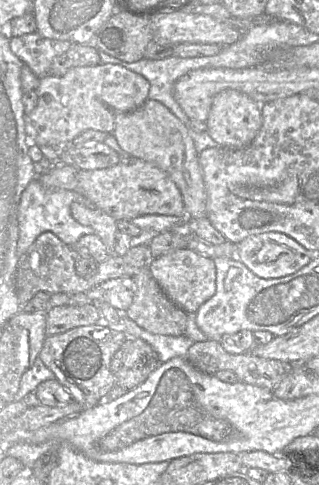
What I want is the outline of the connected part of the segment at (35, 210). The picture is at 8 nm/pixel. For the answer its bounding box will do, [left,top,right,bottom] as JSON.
[17,177,95,254]

